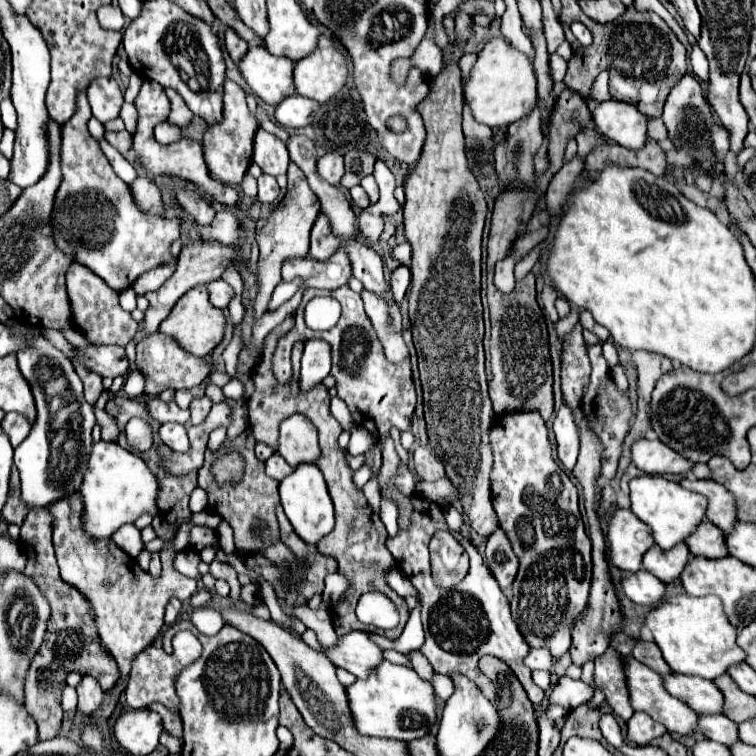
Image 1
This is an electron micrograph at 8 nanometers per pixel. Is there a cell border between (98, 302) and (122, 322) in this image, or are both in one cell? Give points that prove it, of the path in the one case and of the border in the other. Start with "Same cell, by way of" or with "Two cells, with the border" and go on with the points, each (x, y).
Same cell, by way of (111, 311)

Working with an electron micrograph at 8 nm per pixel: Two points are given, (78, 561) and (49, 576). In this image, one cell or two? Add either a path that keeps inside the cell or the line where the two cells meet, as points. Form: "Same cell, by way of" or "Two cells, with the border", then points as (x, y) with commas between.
Two cells, with the border (52, 531), (52, 547), (54, 547), (61, 578), (64, 580), (64, 583), (71, 584), (72, 587), (82, 592), (88, 601)

